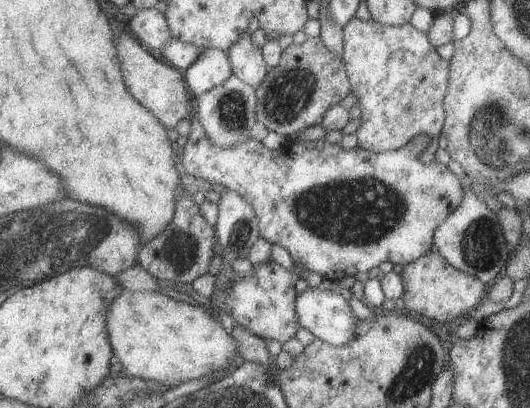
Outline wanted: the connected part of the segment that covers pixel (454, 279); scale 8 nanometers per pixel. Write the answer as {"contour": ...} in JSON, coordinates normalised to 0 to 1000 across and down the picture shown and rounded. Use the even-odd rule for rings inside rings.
{"contour":[[[823,610],[762,652],[757,679],[764,755],[823,789],[843,792],[849,801],[872,784],[872,770],[881,757],[892,760],[911,743],[921,713],[921,699],[909,696],[898,679],[858,659]]]}

